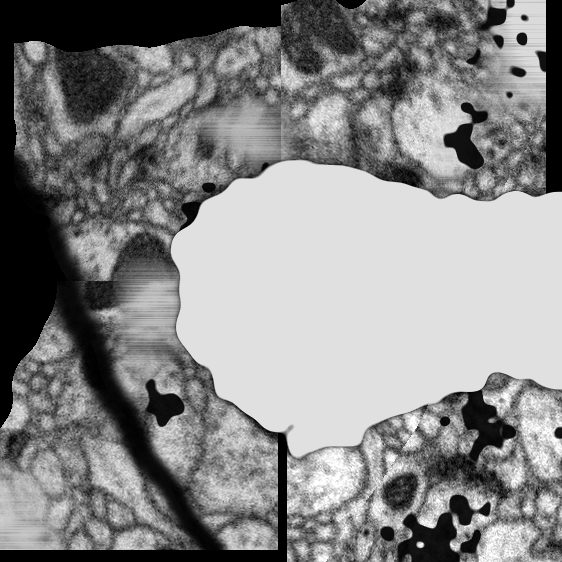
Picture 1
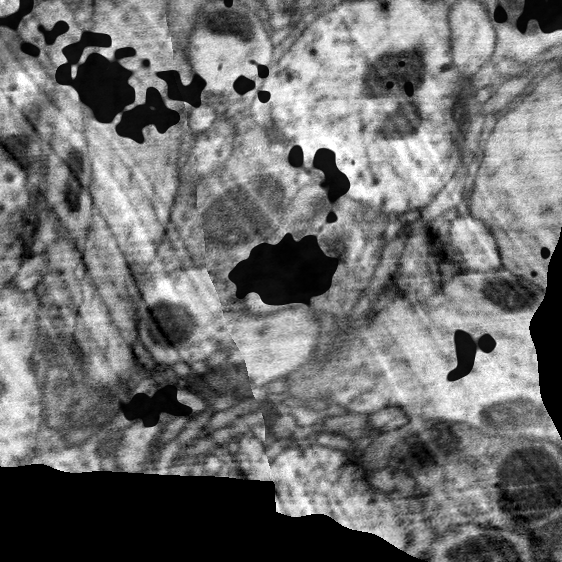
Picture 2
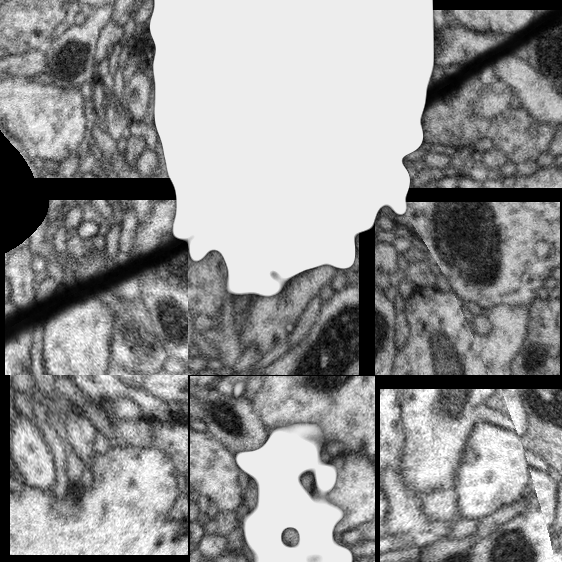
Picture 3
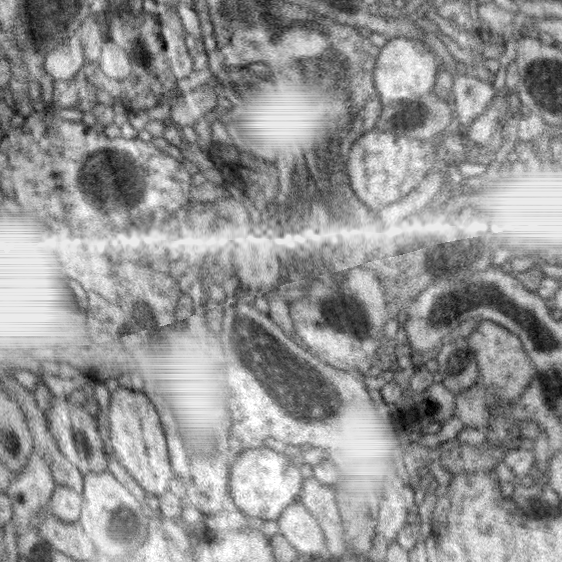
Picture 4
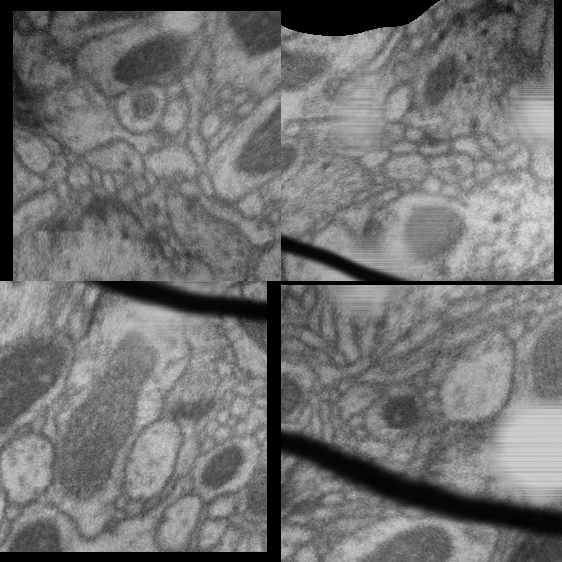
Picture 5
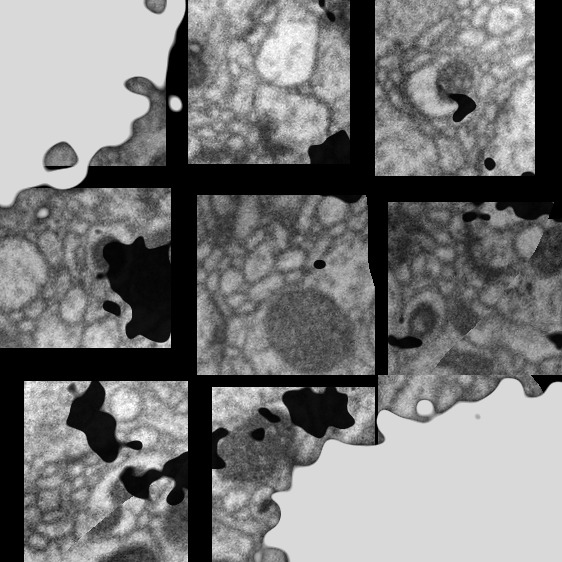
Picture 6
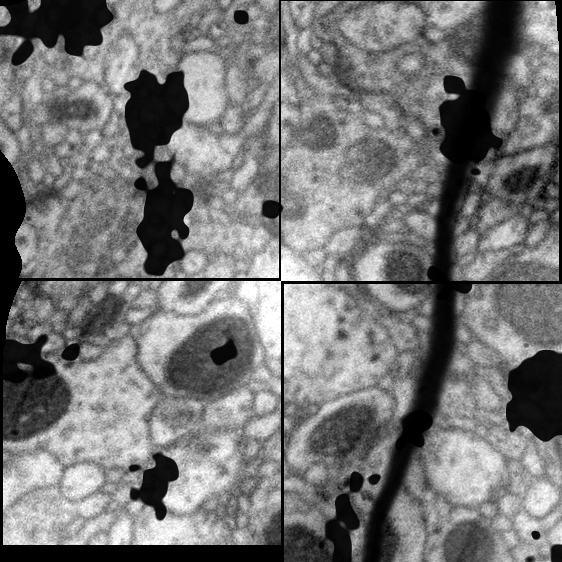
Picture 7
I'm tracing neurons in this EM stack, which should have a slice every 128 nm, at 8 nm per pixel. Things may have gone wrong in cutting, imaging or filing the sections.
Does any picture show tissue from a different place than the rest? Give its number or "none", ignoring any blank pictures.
2

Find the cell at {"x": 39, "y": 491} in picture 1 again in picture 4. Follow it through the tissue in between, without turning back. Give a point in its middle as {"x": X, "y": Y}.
{"x": 5, "y": 427}

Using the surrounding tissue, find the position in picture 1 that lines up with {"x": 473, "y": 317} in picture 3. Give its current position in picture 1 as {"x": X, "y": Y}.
{"x": 113, "y": 332}

